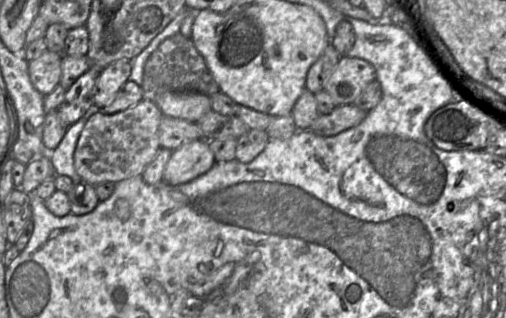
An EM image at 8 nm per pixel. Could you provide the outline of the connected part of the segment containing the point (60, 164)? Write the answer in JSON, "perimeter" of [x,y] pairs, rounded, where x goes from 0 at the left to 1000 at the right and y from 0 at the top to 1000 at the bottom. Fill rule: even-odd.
{"perimeter":[[[172,365],[138,393],[117,456],[107,472],[97,475],[97,497],[109,547],[134,553],[144,575],[162,563],[146,528],[144,484],[170,377]]]}

